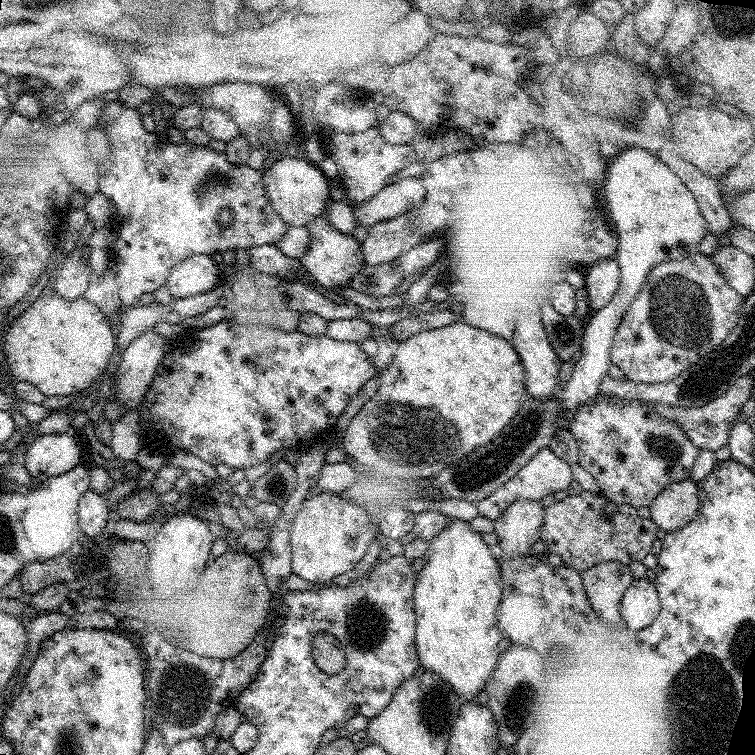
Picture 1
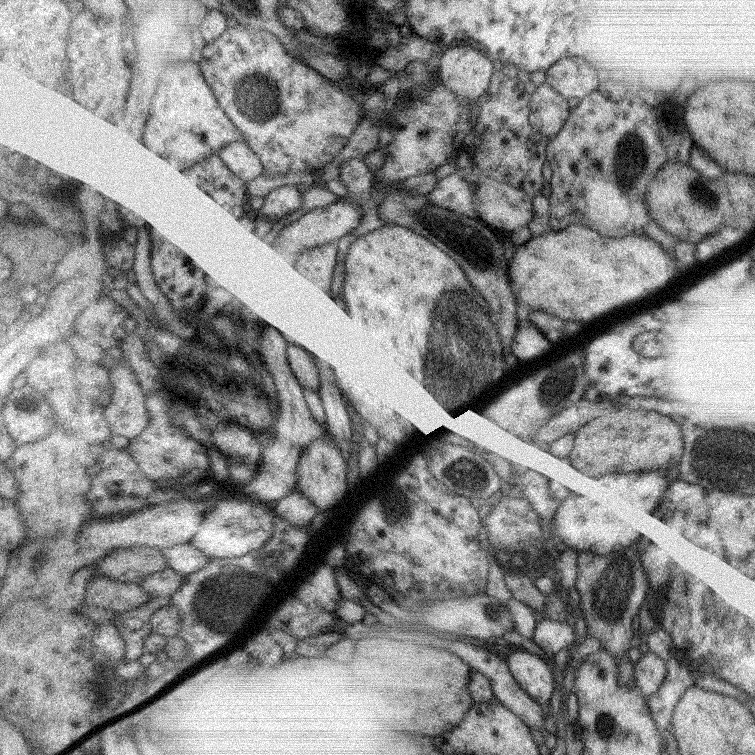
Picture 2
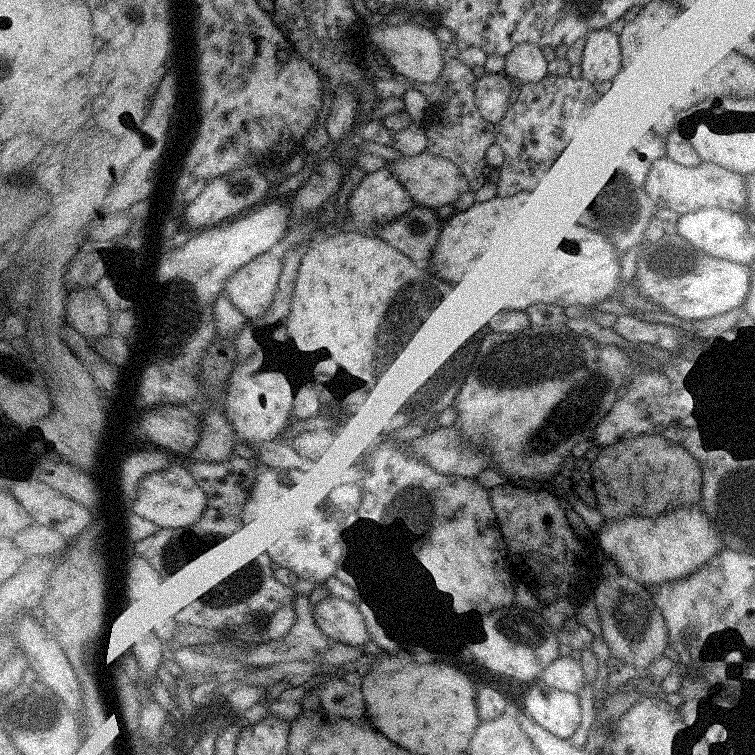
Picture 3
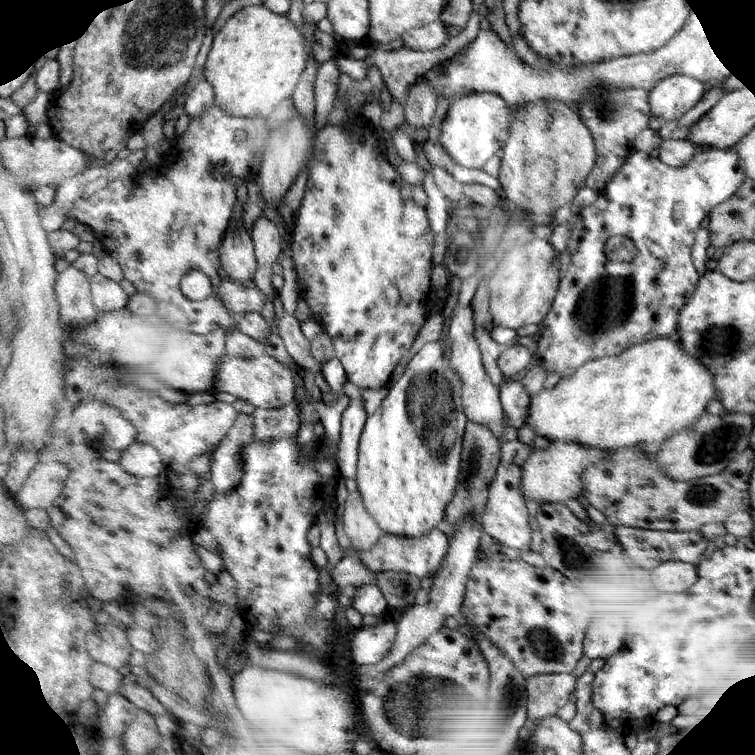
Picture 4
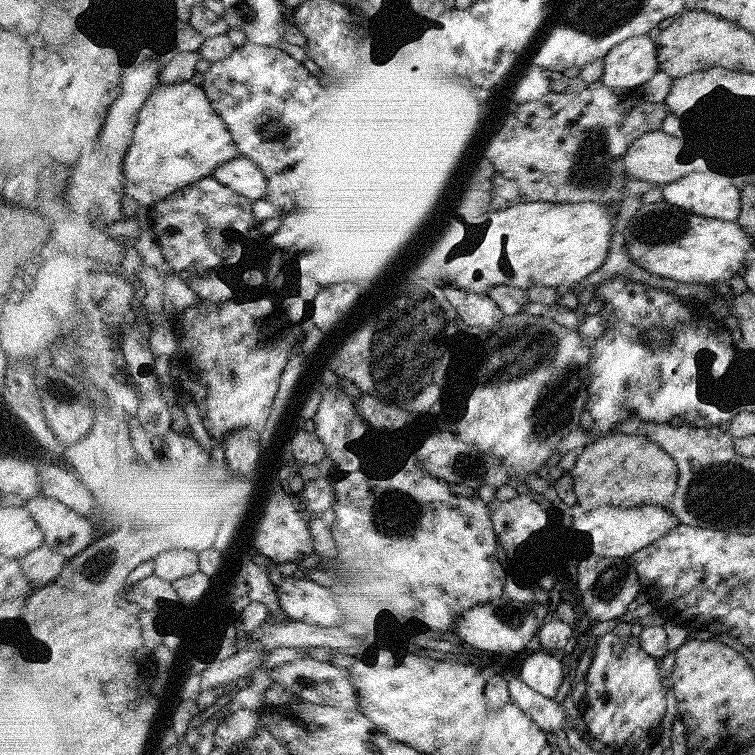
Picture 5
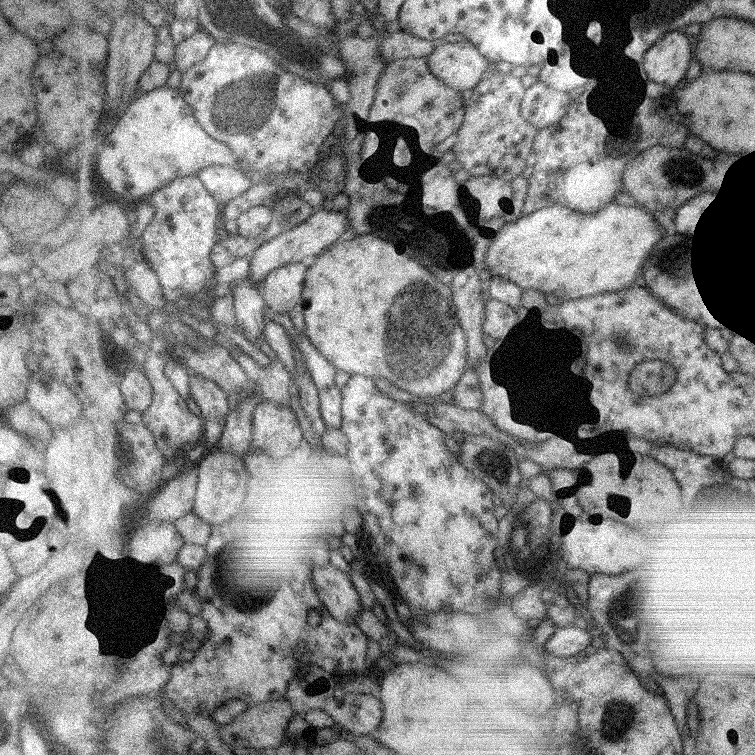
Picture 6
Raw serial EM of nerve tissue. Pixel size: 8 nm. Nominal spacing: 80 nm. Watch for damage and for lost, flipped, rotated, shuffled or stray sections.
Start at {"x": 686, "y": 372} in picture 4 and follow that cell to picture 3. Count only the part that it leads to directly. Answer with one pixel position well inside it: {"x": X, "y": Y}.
{"x": 567, "y": 264}

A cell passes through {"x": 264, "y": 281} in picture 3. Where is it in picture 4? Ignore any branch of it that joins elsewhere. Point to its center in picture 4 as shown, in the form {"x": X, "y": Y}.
{"x": 362, "y": 529}

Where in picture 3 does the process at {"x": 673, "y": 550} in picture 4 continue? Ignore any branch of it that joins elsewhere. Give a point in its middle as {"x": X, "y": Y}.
{"x": 494, "y": 92}

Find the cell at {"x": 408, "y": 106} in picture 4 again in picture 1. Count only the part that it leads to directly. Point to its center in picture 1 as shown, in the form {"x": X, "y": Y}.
{"x": 140, "y": 505}

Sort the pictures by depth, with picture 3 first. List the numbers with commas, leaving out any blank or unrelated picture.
3, 5, 2, 6, 1, 4

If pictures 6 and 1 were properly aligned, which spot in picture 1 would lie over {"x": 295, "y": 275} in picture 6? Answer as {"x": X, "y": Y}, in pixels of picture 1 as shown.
{"x": 496, "y": 328}

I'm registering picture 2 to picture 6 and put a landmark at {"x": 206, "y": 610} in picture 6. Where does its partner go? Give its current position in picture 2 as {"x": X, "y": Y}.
{"x": 178, "y": 629}

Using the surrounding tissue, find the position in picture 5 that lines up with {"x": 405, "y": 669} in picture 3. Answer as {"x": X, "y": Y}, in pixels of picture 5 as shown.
{"x": 411, "y": 664}

